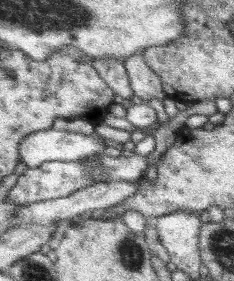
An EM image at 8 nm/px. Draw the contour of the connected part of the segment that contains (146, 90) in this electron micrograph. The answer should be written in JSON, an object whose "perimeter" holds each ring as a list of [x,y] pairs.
{"perimeter":[[[140,53],[124,58],[123,65],[136,101],[148,101],[152,98],[163,101],[167,97],[162,79],[150,69]]]}

